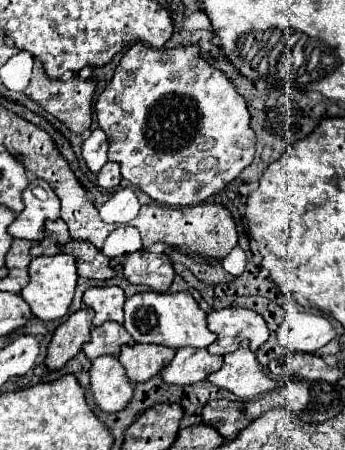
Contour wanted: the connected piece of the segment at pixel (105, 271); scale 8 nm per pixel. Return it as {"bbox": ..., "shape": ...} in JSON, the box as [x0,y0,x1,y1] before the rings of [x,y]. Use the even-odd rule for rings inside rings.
{"bbox":[77,252,115,280],"shape":[[[97,252],[95,260],[89,262],[79,262],[77,264],[77,274],[83,278],[97,278],[97,280],[107,280],[115,276],[115,270],[111,268],[111,258],[105,254]]]}

